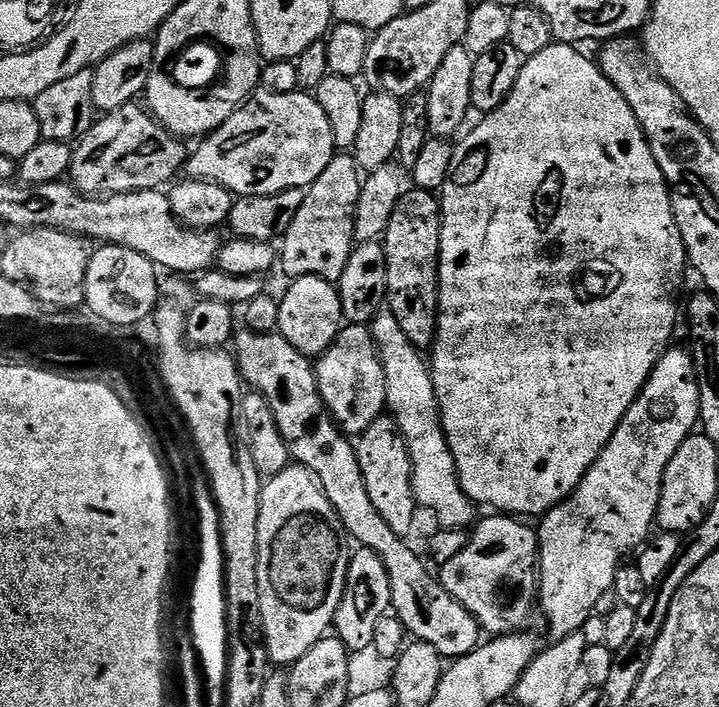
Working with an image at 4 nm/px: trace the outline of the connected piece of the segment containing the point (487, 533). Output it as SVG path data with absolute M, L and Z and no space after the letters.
M488 514L484 521L471 529L468 545L450 562L446 562L439 569L438 579L444 587L480 624L485 633L497 636L511 636L513 632L525 631L532 620L532 611L538 608L540 594L540 541L535 527L527 528L527 523L513 518L508 514Z

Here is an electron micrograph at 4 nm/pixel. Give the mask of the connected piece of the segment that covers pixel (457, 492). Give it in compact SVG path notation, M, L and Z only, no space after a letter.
M381 310L370 325L380 361L386 374L386 408L410 450L412 485L416 503L421 509L429 508L436 515L440 528L467 529L477 519L477 505L460 488L454 454L450 454L448 439L440 421L440 407L432 381L429 361L422 357L421 349L415 348L402 334L398 318L387 310Z

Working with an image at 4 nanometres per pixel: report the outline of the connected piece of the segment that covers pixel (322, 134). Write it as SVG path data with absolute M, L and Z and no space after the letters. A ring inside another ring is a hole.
M263 90L248 97L243 106L221 128L209 132L199 141L195 149L184 161L183 175L189 180L208 180L212 184L221 184L233 197L241 196L273 196L291 188L307 190L311 184L330 166L332 157L338 149L334 142L334 134L330 130L330 118L326 118L322 106L318 106L315 95L304 90L290 94L274 94Z

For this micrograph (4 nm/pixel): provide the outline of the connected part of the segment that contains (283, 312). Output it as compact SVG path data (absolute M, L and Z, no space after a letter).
M297 276L289 284L292 285L279 297L280 308L274 313L278 318L278 331L294 350L309 358L319 358L346 324L340 289L333 281L317 276Z

